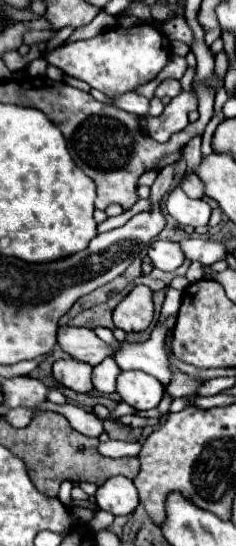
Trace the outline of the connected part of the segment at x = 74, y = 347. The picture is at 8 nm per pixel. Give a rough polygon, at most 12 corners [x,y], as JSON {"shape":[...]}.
{"shape":[[64,328],[58,346],[72,358],[98,366],[116,348],[90,328]]}

